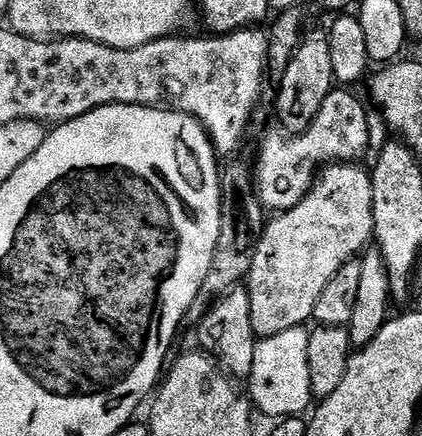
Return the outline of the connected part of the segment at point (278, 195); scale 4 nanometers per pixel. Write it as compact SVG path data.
M332 89L321 104L321 112L303 134L288 136L286 133L267 134L259 146L259 163L255 162L255 193L271 212L291 210L314 186L317 175L324 168L340 162L358 163L371 146L371 122L367 110L350 89Z

